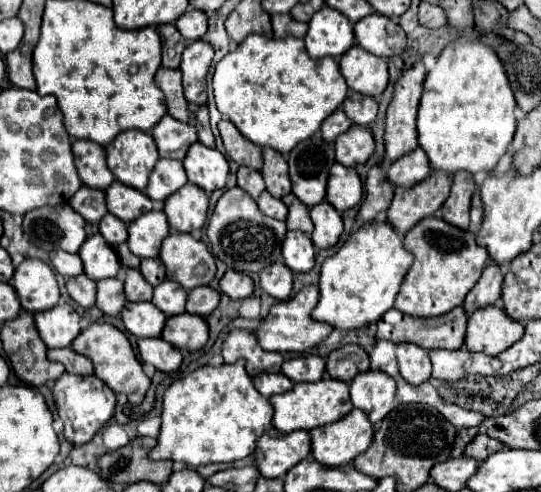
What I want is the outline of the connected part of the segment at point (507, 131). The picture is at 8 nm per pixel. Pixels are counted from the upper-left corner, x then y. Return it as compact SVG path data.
M461 41L449 43L439 55L435 69L425 77L419 115L417 115L419 147L425 151L431 171L443 171L447 175L455 175L457 171L469 171L471 175L475 175L477 171L491 173L497 161L505 155L513 139L515 105L517 103L507 83L503 65L495 59L495 51L491 51L491 47L483 43L461 43Z

